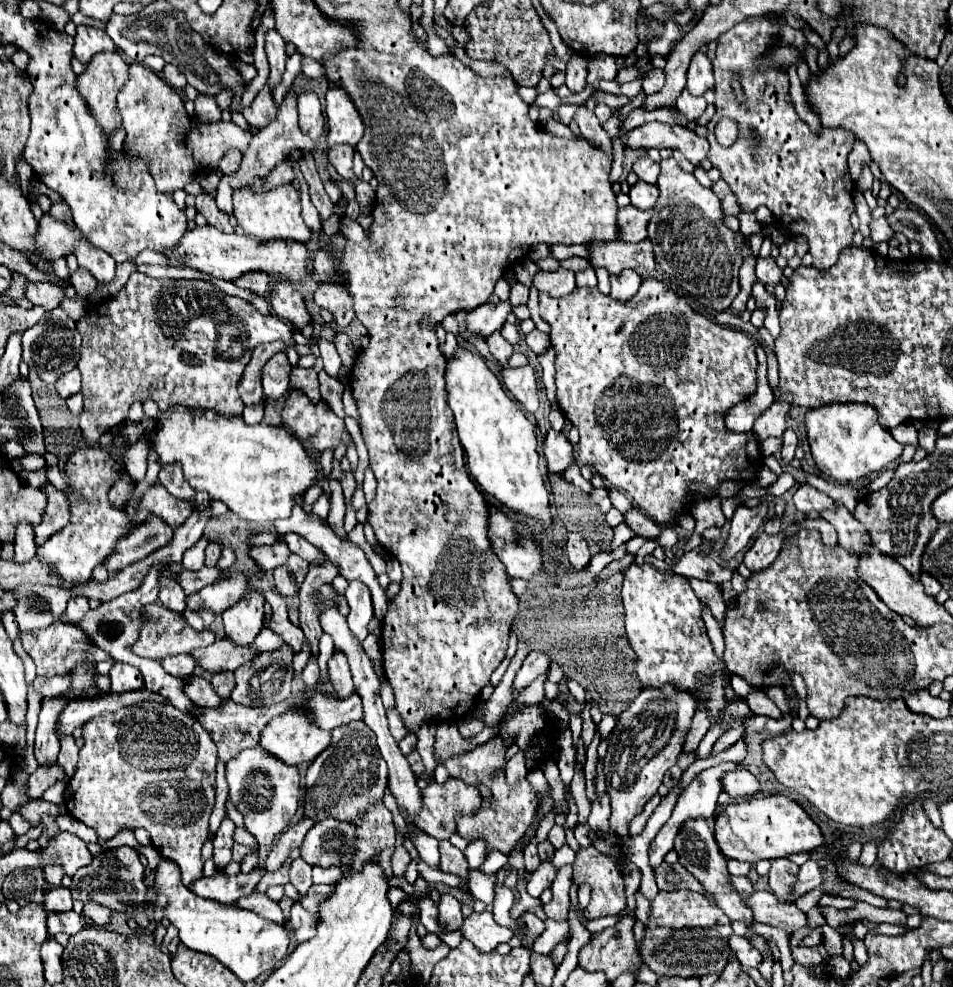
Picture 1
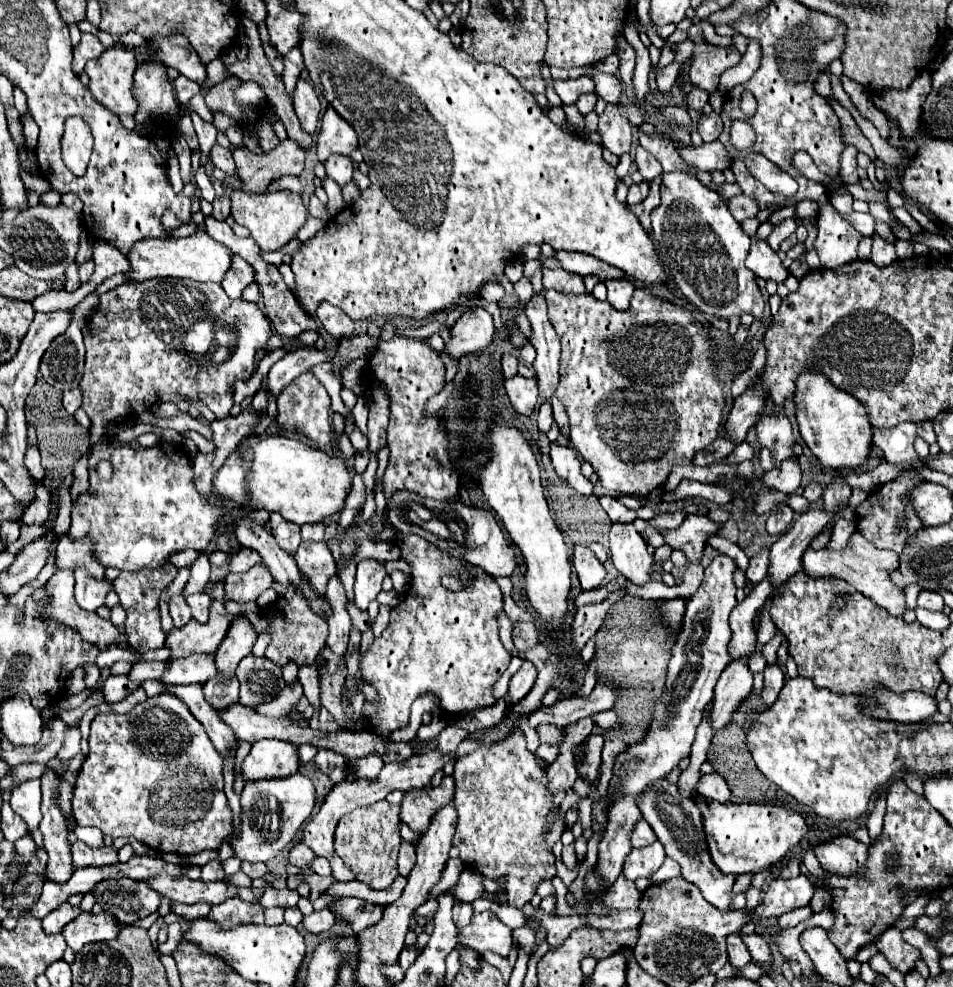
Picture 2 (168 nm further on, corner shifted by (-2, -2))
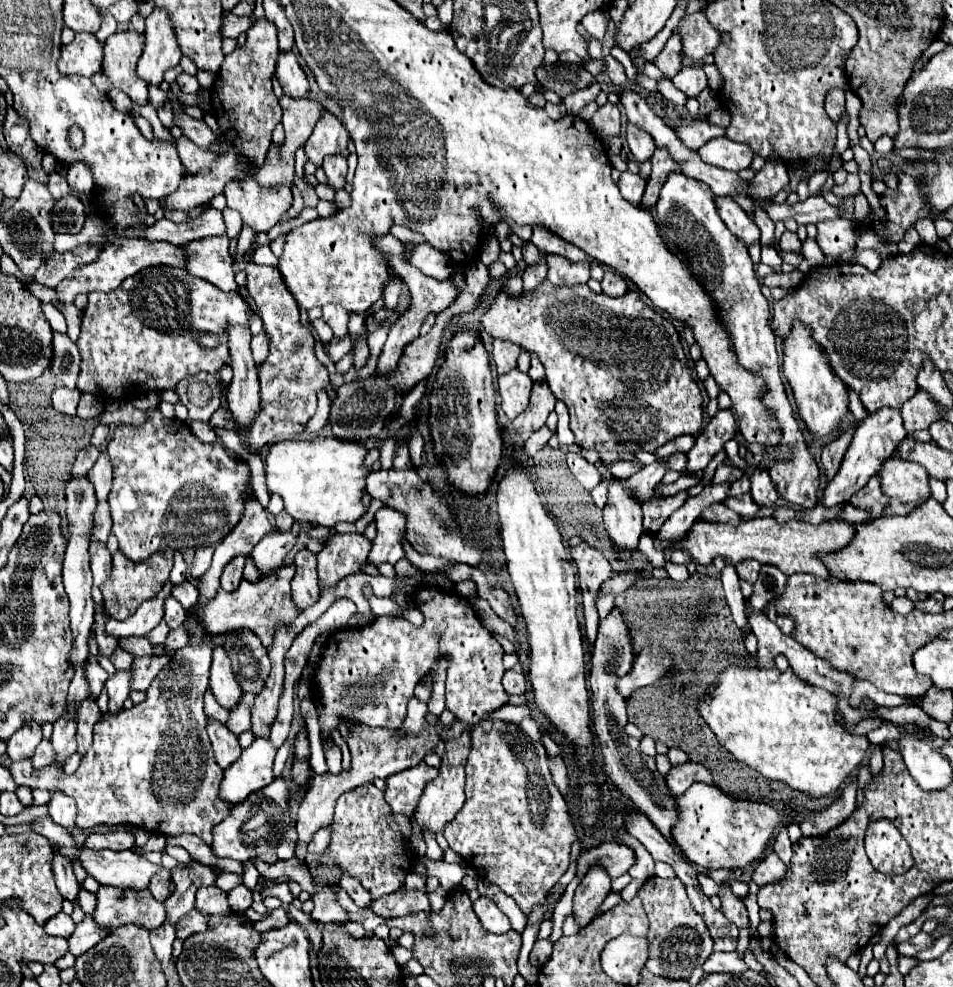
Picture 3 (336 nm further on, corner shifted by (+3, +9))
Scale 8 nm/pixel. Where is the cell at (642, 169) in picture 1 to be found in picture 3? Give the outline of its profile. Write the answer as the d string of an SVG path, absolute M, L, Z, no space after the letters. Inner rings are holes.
M627 125L627 145L635 157L635 161L643 163L649 161L653 151L655 151L655 143L651 141L651 137L647 137L647 133L643 133L641 129L635 129L635 125Z

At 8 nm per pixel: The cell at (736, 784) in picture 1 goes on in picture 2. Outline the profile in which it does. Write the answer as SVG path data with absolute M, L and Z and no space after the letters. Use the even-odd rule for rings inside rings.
M716 772L700 776L700 780L696 784L696 792L702 794L702 796L708 796L708 798L714 798L718 802L728 802L730 796L732 796L726 780Z

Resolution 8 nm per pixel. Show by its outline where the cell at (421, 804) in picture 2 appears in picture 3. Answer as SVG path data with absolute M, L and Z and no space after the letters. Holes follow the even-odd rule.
M419 763L411 769L391 775L385 779L387 781L385 801L391 805L393 813L403 813L405 817L411 817L425 785L433 781L437 775L439 775L439 769L429 767L425 763Z

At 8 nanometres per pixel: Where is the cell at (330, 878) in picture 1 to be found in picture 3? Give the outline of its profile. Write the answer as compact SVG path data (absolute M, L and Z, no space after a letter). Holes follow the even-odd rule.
M329 827L319 829L319 833L315 833L315 837L311 839L311 845L307 845L307 851L309 853L323 853L329 845L329 833L331 833Z

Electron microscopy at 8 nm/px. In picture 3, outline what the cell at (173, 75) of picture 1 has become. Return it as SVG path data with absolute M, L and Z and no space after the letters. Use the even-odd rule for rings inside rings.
M181 73L181 75L177 77L177 85L179 85L179 89L181 89L183 93L195 93L195 91L199 89L197 77L187 75L187 73Z

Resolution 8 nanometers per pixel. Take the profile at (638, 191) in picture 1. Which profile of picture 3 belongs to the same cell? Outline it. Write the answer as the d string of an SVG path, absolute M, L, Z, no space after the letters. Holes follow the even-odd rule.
M625 171L619 179L619 189L621 189L621 195L633 203L633 205L639 205L641 197L643 197L643 191L645 191L645 179L641 175L635 175L635 173L629 173Z

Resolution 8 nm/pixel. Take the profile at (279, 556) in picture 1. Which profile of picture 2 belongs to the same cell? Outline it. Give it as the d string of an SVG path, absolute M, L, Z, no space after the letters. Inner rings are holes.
M240 548L236 554L232 554L228 570L234 572L234 574L240 574L240 572L246 572L248 568L252 568L256 562L260 562L260 556L258 556L256 550Z

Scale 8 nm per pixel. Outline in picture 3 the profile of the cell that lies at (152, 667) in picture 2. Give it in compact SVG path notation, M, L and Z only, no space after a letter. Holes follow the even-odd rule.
M125 669L125 671L115 671L115 675L111 675L105 683L107 693L109 693L109 711L119 711L123 701L129 697L129 685L133 681L133 669Z

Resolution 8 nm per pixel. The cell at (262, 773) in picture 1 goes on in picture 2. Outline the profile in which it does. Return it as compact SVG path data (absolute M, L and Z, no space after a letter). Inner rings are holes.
M296 772L280 780L248 782L242 790L240 834L230 840L232 852L238 860L268 862L276 858L300 832L314 808L314 784L308 776Z

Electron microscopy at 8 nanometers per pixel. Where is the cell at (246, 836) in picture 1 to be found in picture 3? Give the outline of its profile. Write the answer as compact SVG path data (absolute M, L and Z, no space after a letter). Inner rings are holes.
M207 719L207 733L215 751L215 760L221 767L227 767L241 751L241 745L237 741L237 735L229 731L225 723L219 723L215 719Z

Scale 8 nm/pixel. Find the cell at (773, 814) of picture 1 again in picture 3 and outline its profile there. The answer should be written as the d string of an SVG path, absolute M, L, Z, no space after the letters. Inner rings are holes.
M693 783L679 801L679 825L673 837L681 853L695 865L705 869L737 869L759 861L765 847L779 827L779 811L767 803L741 801L725 795L713 785Z

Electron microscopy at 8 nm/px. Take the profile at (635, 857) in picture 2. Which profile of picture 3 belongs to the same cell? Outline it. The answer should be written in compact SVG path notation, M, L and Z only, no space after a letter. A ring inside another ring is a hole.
M601 843L595 849L581 851L577 861L577 875L583 877L589 865L595 865L595 863L601 863L607 869L607 873L615 879L631 869L631 865L635 863L635 851L619 843Z

